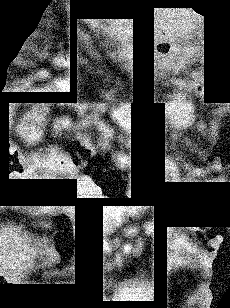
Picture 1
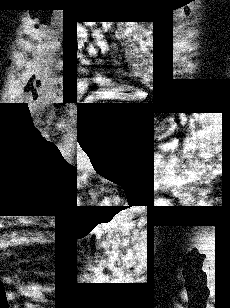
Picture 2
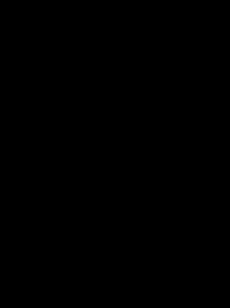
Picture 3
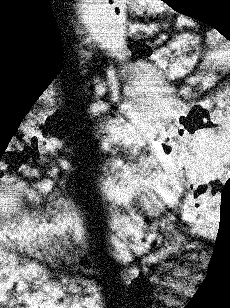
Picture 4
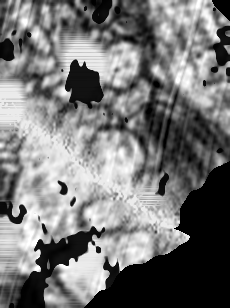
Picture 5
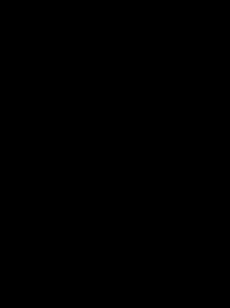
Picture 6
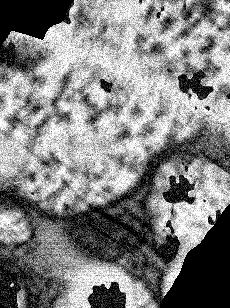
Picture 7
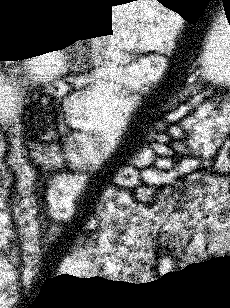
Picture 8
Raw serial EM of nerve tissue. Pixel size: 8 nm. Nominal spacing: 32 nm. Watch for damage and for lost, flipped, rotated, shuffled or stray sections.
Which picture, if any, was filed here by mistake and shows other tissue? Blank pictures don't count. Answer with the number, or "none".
7

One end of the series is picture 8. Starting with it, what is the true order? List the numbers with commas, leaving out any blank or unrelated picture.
8, 2, 4, 1, 5

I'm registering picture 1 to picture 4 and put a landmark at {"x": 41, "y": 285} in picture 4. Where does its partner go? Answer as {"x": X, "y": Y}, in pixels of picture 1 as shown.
{"x": 186, "y": 72}

